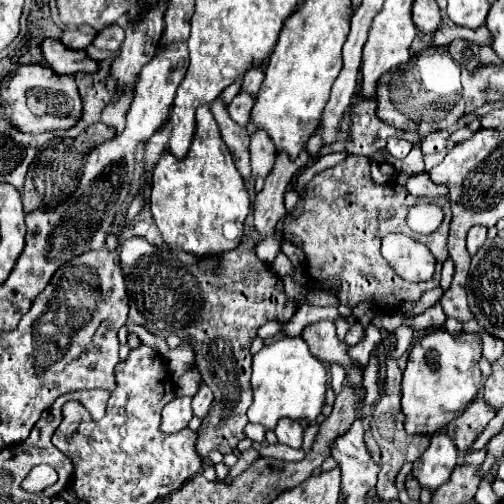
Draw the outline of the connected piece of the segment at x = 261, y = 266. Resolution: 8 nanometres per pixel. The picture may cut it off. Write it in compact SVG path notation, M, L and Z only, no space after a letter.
M246 228L240 246L222 256L214 274L212 260L186 266L168 250L160 252L158 246L142 236L132 234L122 240L120 268L130 300L128 322L146 326L156 336L168 338L170 334L178 334L180 340L194 342L196 366L204 384L214 392L210 414L198 428L196 452L202 460L206 460L212 450L230 454L234 446L246 438L246 410L252 404L250 344L262 324L268 320L288 322L298 308L296 300L284 294L283 282L271 266L256 258L256 244L258 234Z

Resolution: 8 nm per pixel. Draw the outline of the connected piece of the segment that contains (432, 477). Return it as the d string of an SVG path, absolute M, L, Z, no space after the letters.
M434 434L426 452L420 456L420 460L414 462L412 474L422 486L438 488L448 482L456 466L456 458L458 450L452 444L452 438L448 438L446 434Z

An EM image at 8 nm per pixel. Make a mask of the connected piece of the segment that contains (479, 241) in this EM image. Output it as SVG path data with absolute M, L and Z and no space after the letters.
M472 226L468 232L468 252L474 254L486 240L486 228L484 226Z

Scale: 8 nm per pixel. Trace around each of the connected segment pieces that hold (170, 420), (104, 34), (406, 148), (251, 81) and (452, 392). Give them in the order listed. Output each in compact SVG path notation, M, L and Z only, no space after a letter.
M178 396L168 406L164 406L160 430L166 434L174 434L174 432L184 430L188 426L188 422L192 420L192 406L190 404L192 404L192 398Z
M110 24L108 28L102 28L98 36L94 38L94 46L104 50L120 50L124 42L124 28L122 24Z
M388 138L388 146L386 146L386 148L388 148L388 154L390 154L392 158L402 160L402 158L408 156L412 144L410 144L408 140L404 140L404 138Z
M256 68L256 70L248 72L248 74L244 76L242 90L248 90L250 94L256 96L256 92L258 92L258 88L260 88L260 84L262 84L262 78L264 78L264 70L262 70L262 68Z
M434 330L410 346L408 366L406 366L404 378L402 378L402 412L406 416L404 426L406 426L408 434L436 432L444 424L452 422L454 418L458 418L464 412L464 408L476 398L476 394L482 386L482 374L478 368L480 358L482 358L480 336L468 334L468 332L460 332L458 336L452 336L446 330Z

